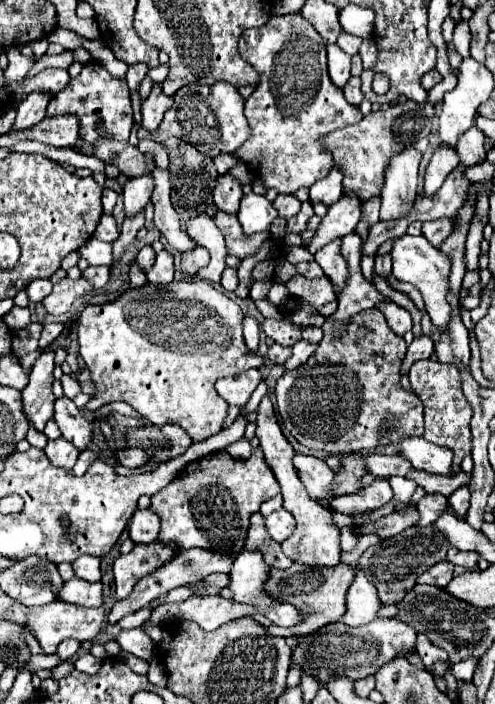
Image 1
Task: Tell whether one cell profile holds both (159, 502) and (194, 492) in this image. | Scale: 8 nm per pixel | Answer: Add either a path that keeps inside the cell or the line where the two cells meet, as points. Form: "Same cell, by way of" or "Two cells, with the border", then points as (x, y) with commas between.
Same cell, by way of (176, 501)

